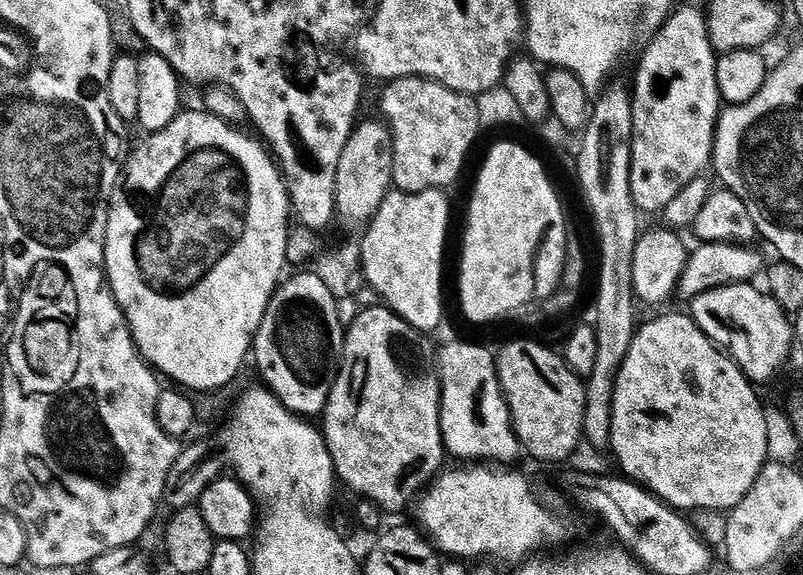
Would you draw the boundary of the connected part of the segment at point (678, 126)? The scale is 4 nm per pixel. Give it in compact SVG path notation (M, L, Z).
M684 4L675 9L667 17L667 20L651 37L652 40L648 44L648 49L640 56L640 65L636 68L636 85L631 85L630 91L632 94L632 161L630 162L630 190L632 191L632 200L637 209L641 213L656 212L656 214L663 213L667 204L671 202L680 190L682 190L688 183L696 177L699 177L712 162L712 143L716 140L716 121L718 115L722 110L722 101L720 98L720 91L718 90L718 82L716 81L716 57L718 55L715 48L708 38L708 25L706 16L703 11L700 12L692 4Z

